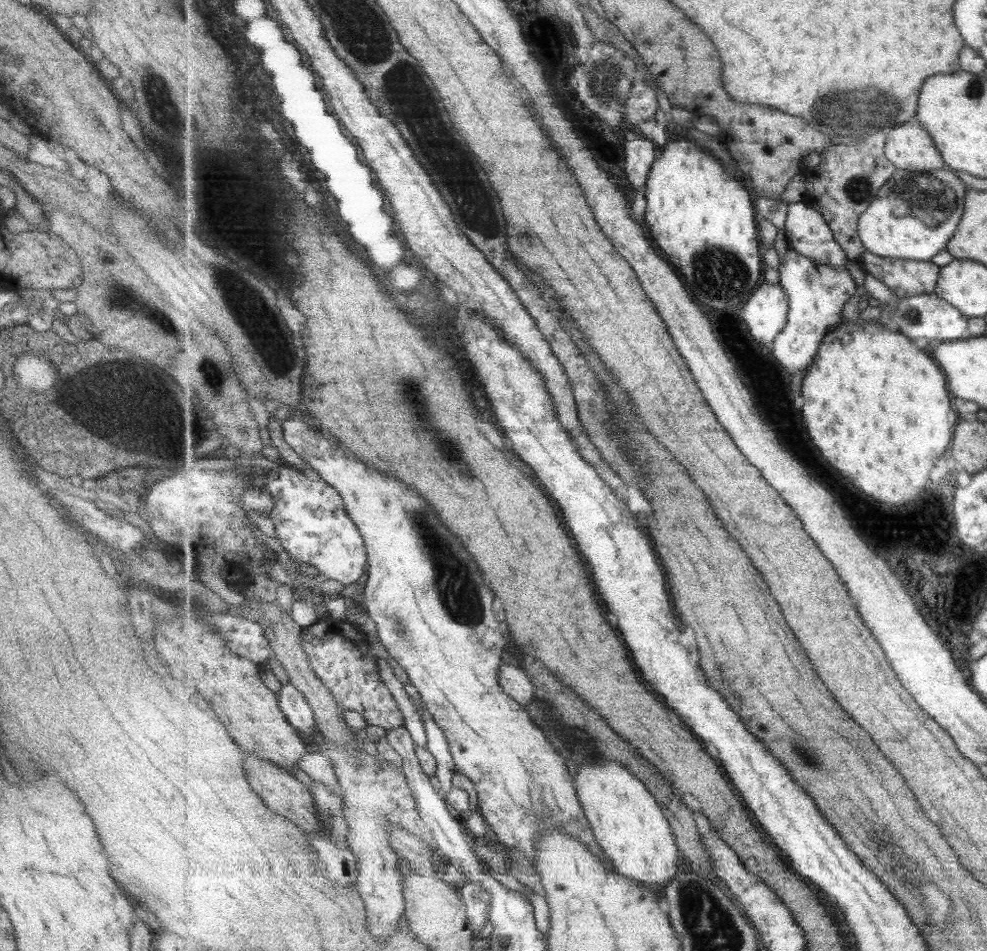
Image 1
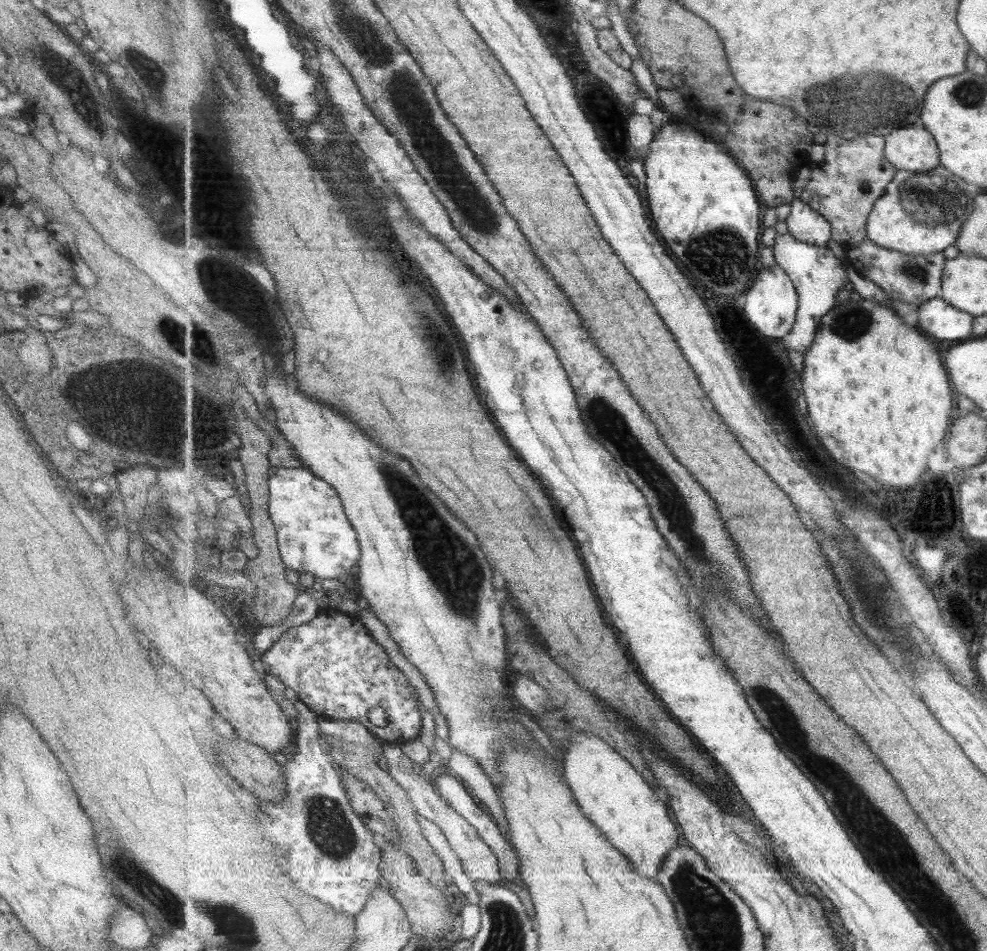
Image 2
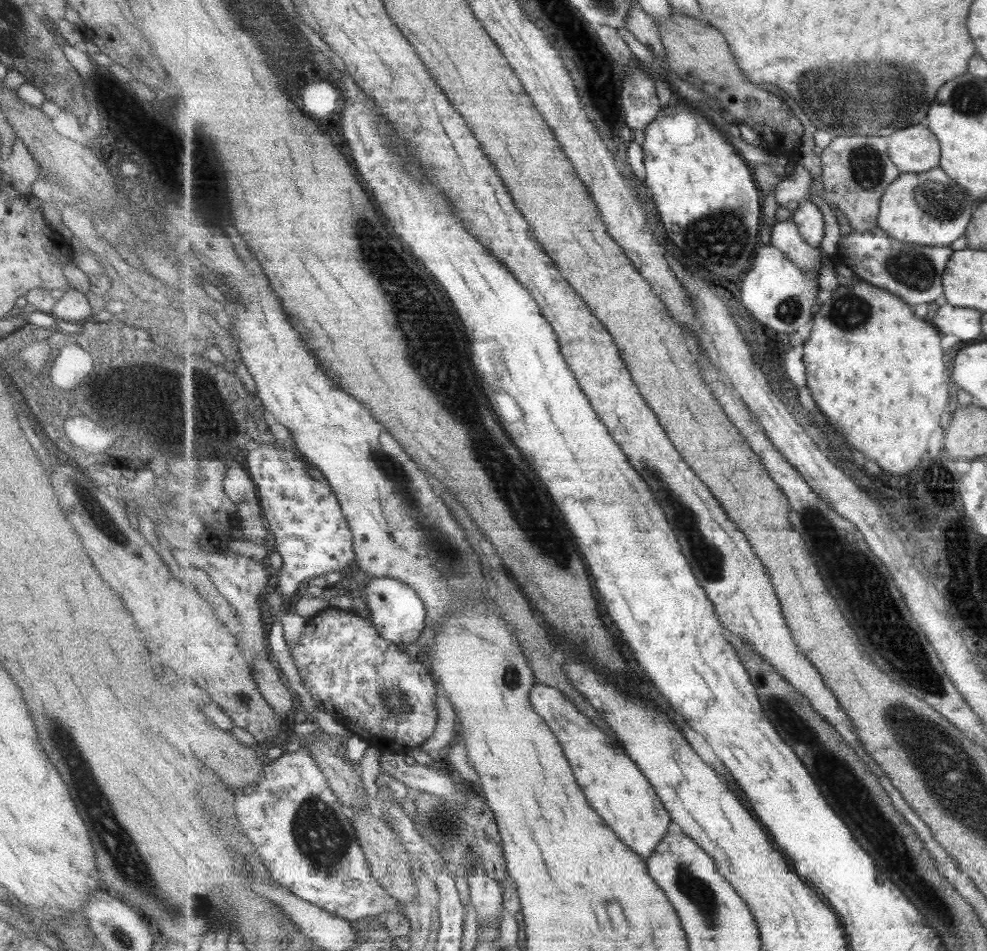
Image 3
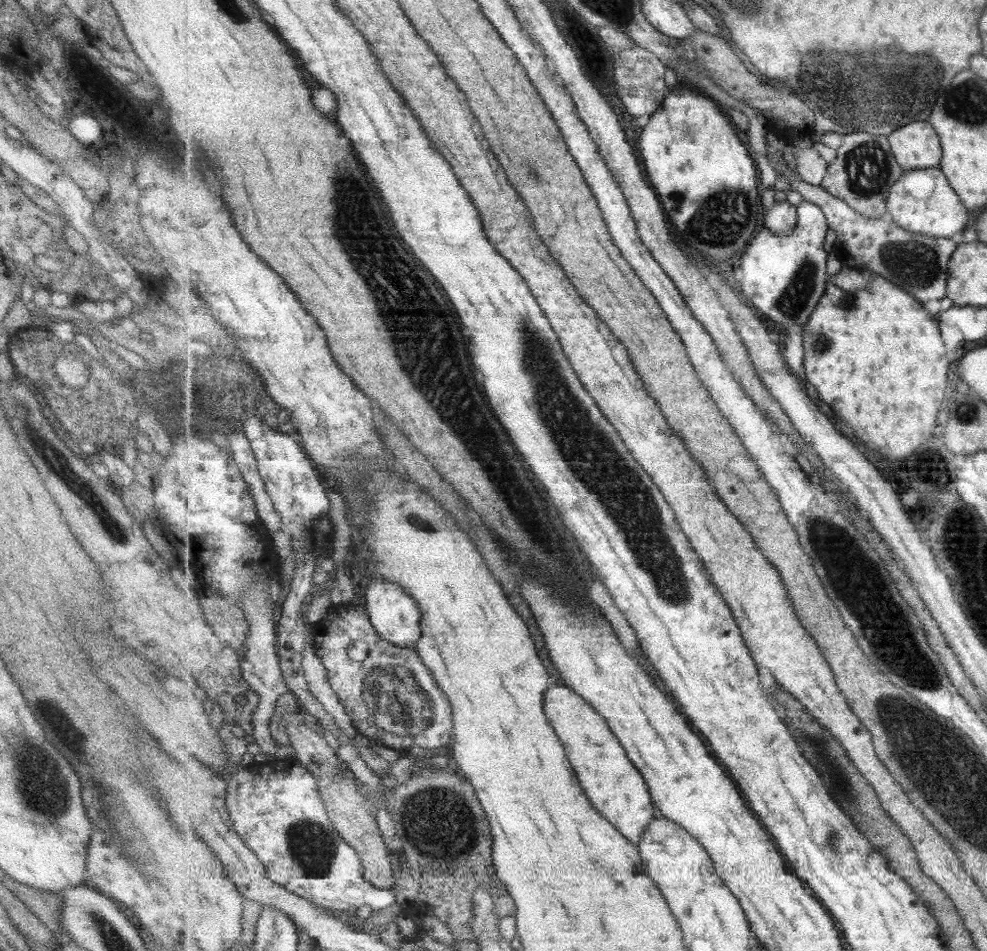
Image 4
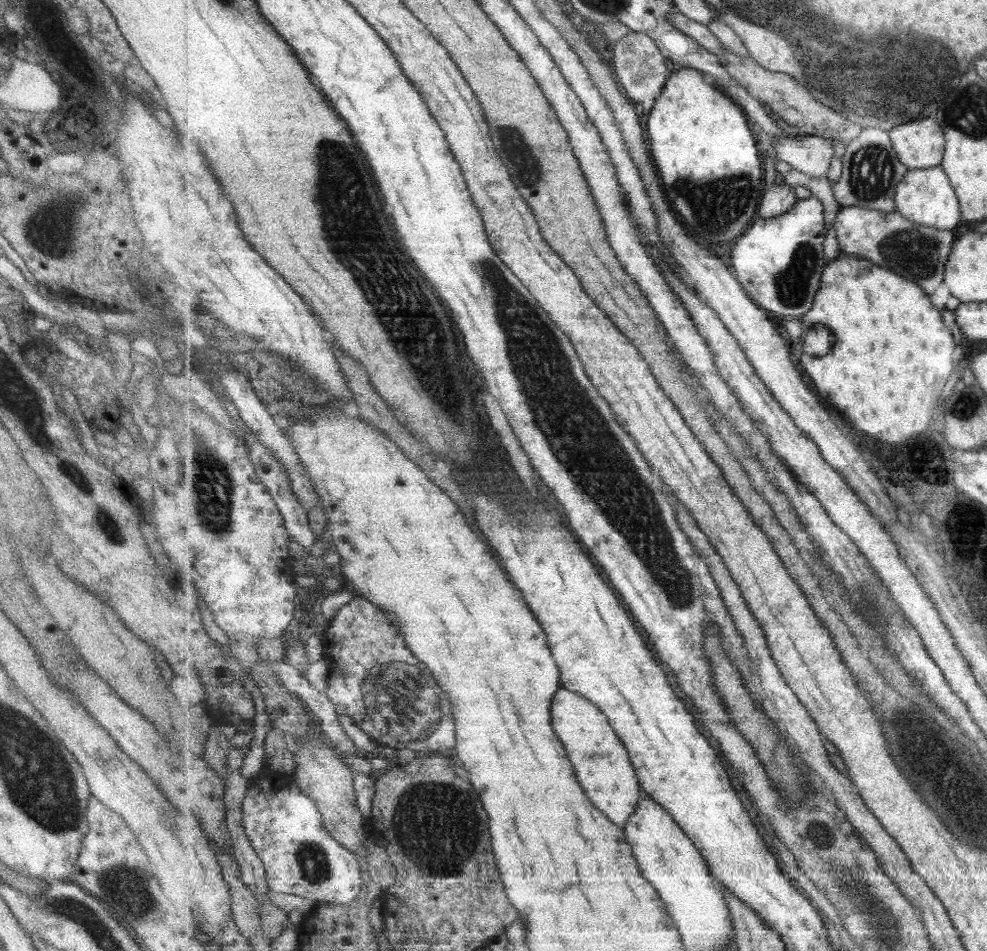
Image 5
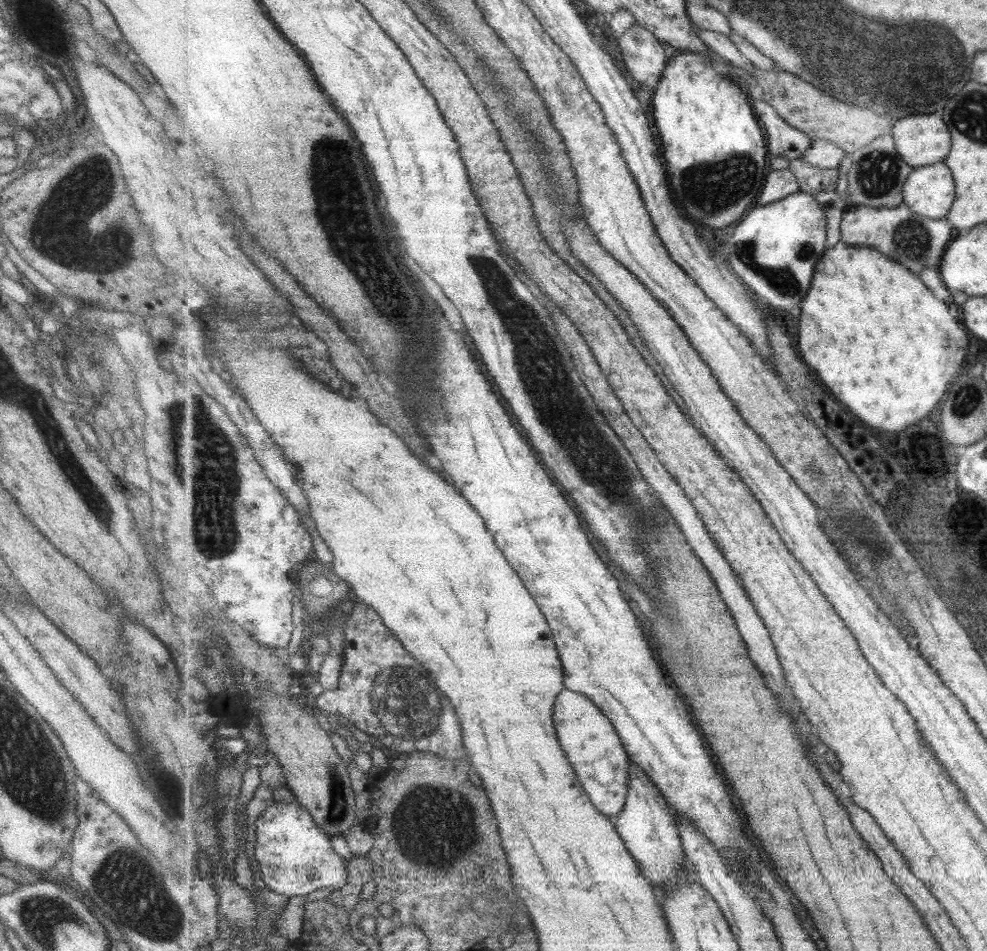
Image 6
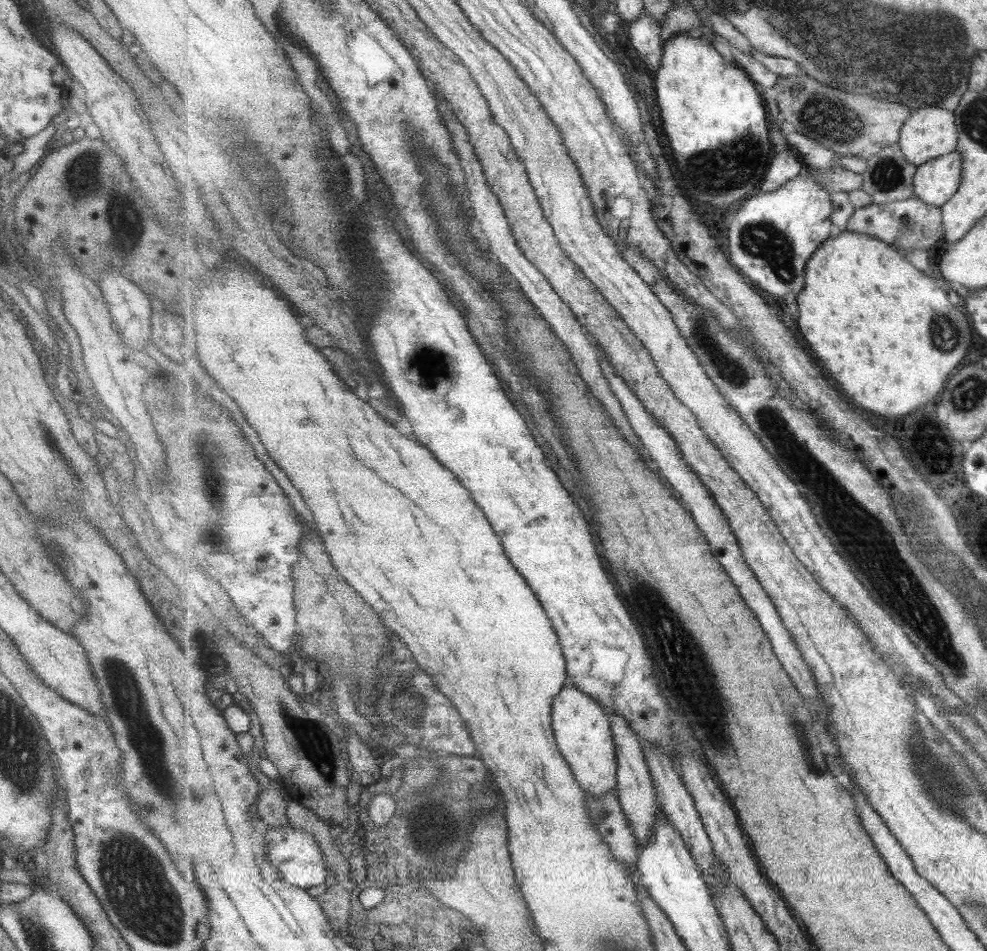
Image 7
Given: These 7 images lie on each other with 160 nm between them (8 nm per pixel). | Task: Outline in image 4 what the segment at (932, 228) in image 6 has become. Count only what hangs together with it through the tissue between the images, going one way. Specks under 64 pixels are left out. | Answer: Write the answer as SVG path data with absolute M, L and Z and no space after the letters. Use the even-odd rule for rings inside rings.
M785 147L782 158L781 162L773 165L775 172L788 178L792 190L802 195L805 201L818 204L823 209L830 229L837 233L833 252L843 266L877 272L879 276L893 281L899 288L907 290L907 293L911 293L921 303L947 297L950 262L954 253L958 251L955 240L909 233L889 216L881 219L863 217L863 214L857 213L847 201L827 192L826 188L813 186L804 181L798 171L794 147Z

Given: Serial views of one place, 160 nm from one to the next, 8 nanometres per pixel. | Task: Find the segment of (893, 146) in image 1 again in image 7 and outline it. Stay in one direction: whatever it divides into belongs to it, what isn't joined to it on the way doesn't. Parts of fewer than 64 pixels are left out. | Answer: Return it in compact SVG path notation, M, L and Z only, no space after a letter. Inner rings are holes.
M921 108L911 114L900 131L900 147L911 164L919 167L930 160L955 152L959 142L958 124L955 113L944 108Z

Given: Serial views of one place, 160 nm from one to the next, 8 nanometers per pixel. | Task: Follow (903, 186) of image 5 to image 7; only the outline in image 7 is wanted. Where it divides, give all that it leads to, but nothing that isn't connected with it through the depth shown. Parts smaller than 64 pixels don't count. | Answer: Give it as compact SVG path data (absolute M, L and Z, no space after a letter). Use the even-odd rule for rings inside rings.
M957 151L922 164L914 176L915 195L925 204L942 208L957 194L962 183L963 169L962 155Z

